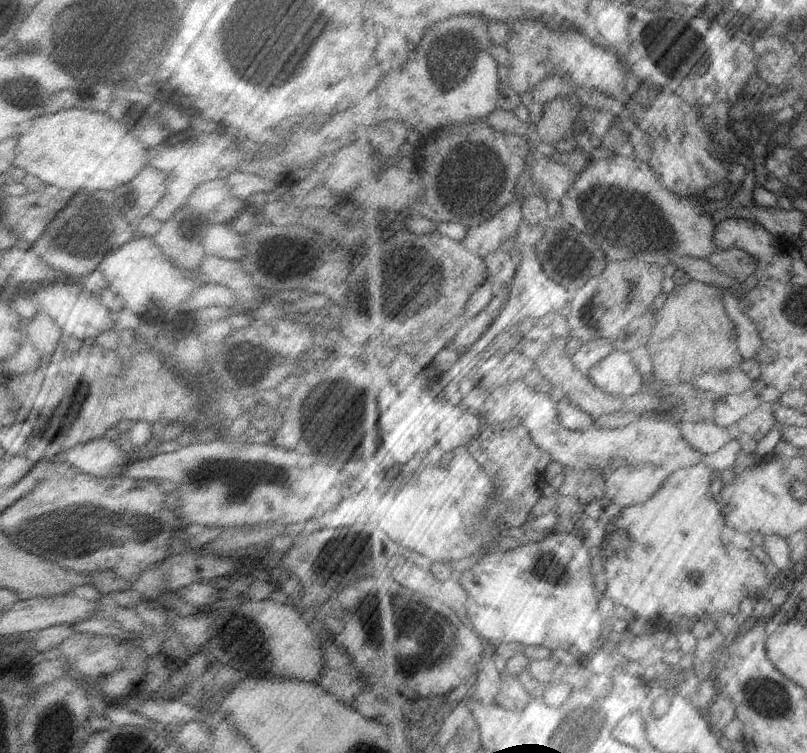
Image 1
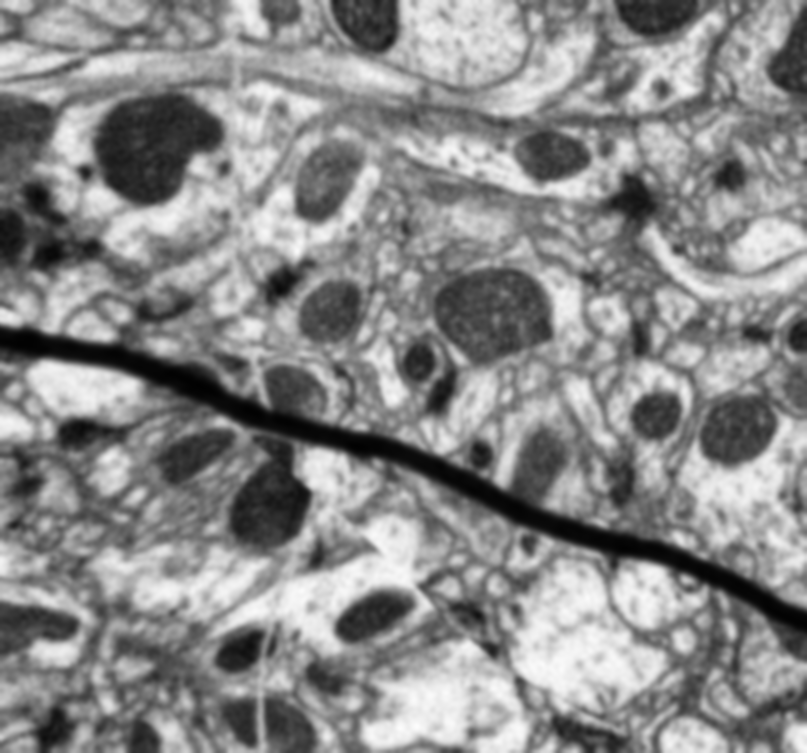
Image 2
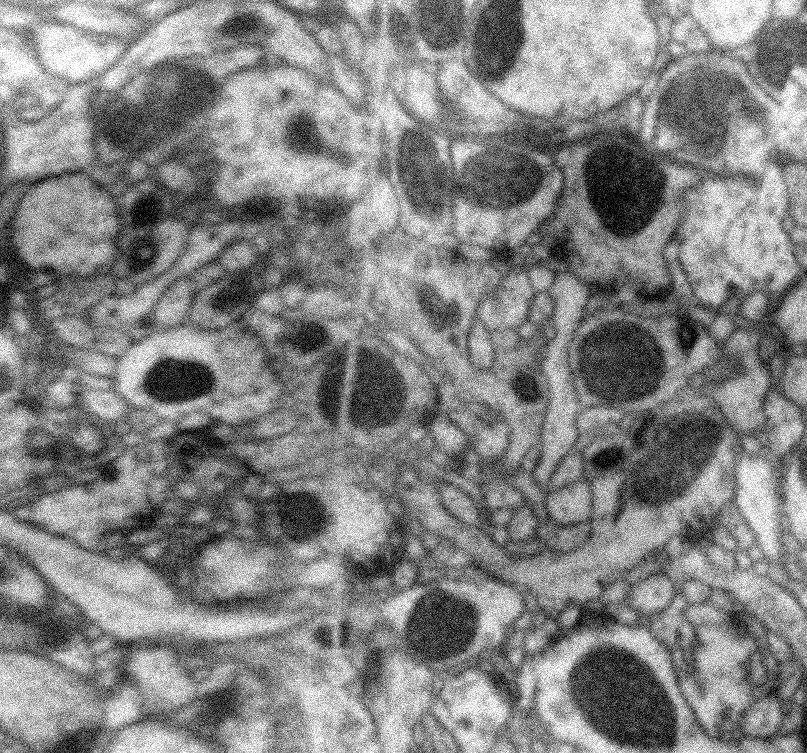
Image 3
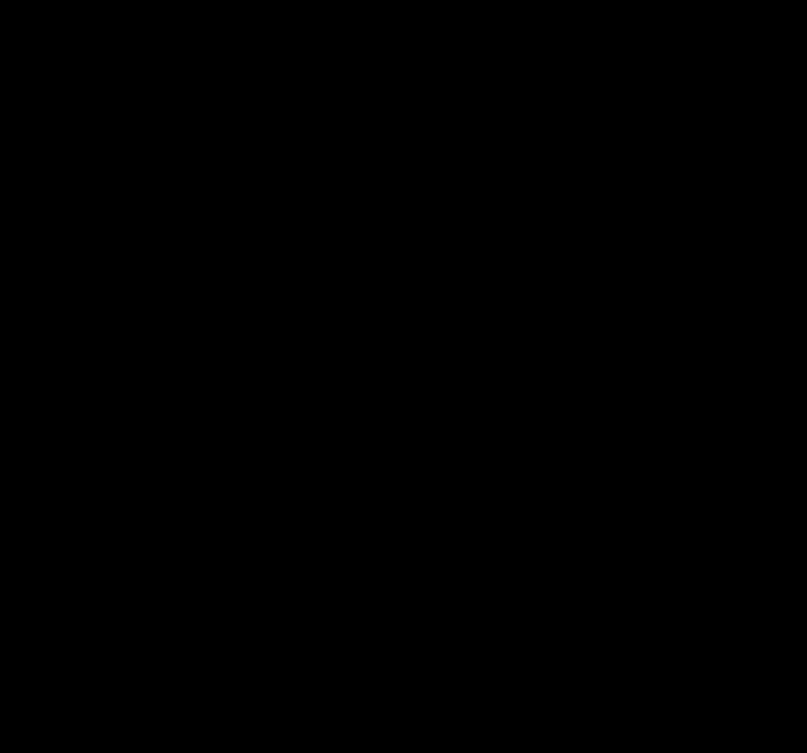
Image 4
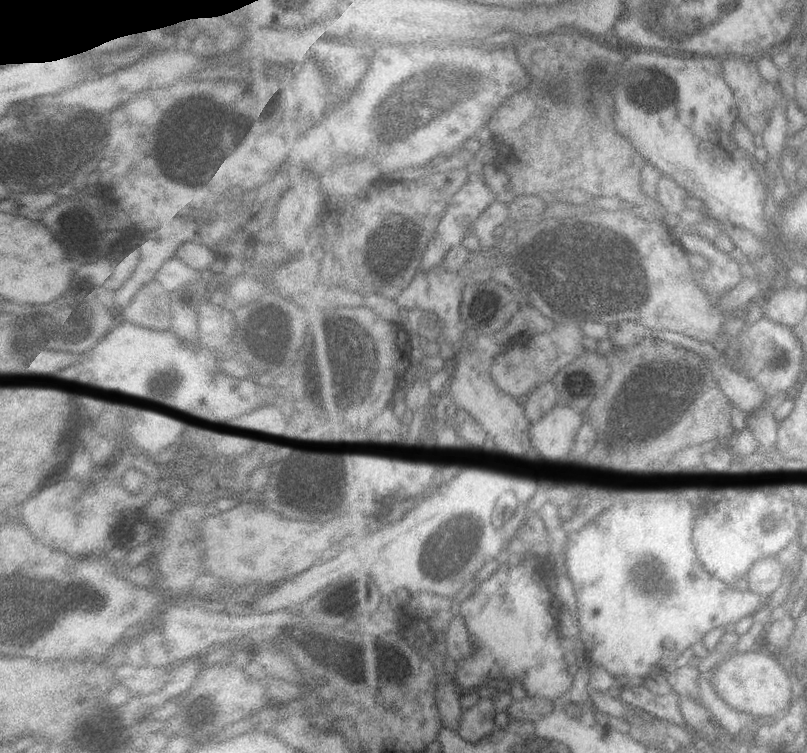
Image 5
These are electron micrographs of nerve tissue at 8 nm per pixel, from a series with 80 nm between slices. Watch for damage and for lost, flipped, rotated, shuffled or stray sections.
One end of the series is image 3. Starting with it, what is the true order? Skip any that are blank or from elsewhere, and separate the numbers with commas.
3, 5, 2, 1

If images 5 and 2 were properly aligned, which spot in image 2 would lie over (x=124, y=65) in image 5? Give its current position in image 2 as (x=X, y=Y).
(x=79, y=62)

